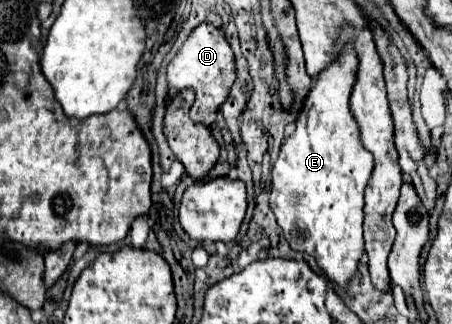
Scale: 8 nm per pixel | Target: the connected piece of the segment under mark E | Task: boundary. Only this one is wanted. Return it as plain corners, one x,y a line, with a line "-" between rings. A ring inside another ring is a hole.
349,47
341,51
341,57
329,65
329,69
321,71
295,121
295,133
281,145
279,157
273,165
269,199
271,211
275,213
291,249
313,255
319,269
343,289
349,287
353,273
357,273
359,257
363,253
363,191
373,171
373,155
361,147
357,123
349,111
349,95
353,89
355,71
357,55

